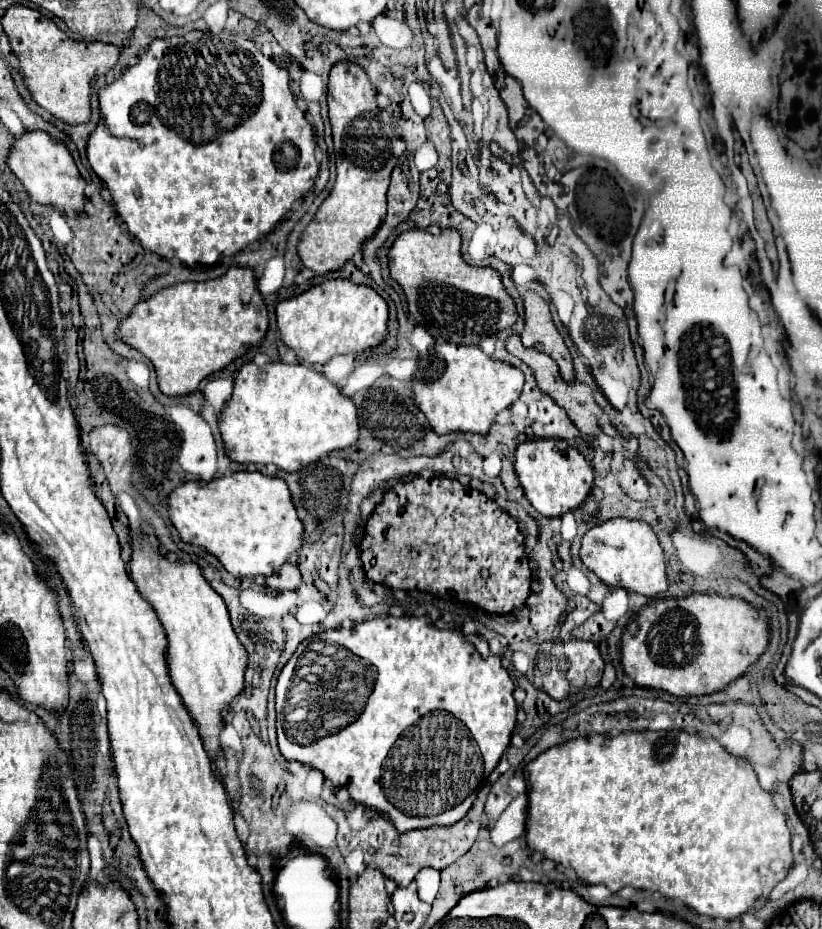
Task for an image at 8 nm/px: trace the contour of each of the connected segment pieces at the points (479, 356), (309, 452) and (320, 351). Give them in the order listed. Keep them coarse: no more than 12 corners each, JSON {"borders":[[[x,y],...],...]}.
{"borders":[[[436,344],[414,402],[436,434],[488,436],[524,376],[480,346]],[[244,364],[218,424],[230,460],[296,472],[360,436],[324,374]],[[326,280],[276,306],[300,362],[362,354],[388,336],[370,286]]]}

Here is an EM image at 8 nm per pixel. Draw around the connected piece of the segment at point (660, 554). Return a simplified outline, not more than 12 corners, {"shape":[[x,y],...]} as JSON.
{"shape":[[640,520],[582,536],[580,558],[608,586],[670,588],[666,554]]}

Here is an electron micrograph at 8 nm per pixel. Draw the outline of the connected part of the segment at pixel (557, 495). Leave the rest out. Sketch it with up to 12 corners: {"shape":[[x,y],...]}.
{"shape":[[564,440],[518,446],[514,468],[548,518],[578,510],[594,468]]}

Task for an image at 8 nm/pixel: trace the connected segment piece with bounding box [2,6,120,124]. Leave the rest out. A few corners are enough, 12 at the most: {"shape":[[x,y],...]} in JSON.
{"shape":[[10,6],[2,26],[32,98],[66,124],[92,116],[114,44],[72,40]]}

